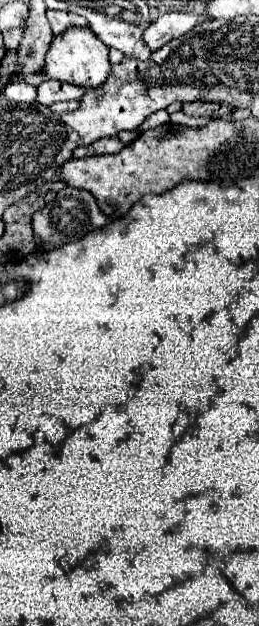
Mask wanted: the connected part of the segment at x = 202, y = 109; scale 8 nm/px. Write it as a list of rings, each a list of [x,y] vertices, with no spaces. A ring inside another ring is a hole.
[[[183,103],[181,109],[185,115],[209,115],[209,117],[227,117],[231,109],[223,105],[213,105],[213,103]]]

